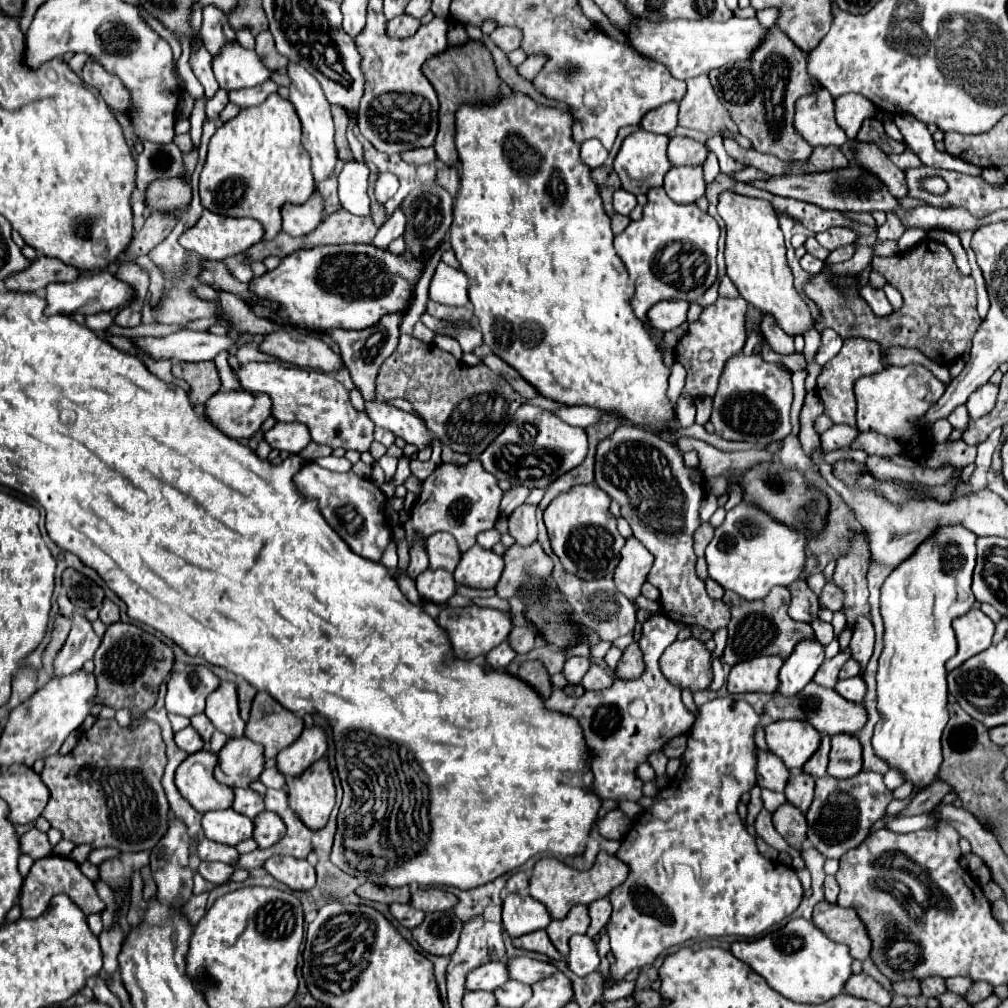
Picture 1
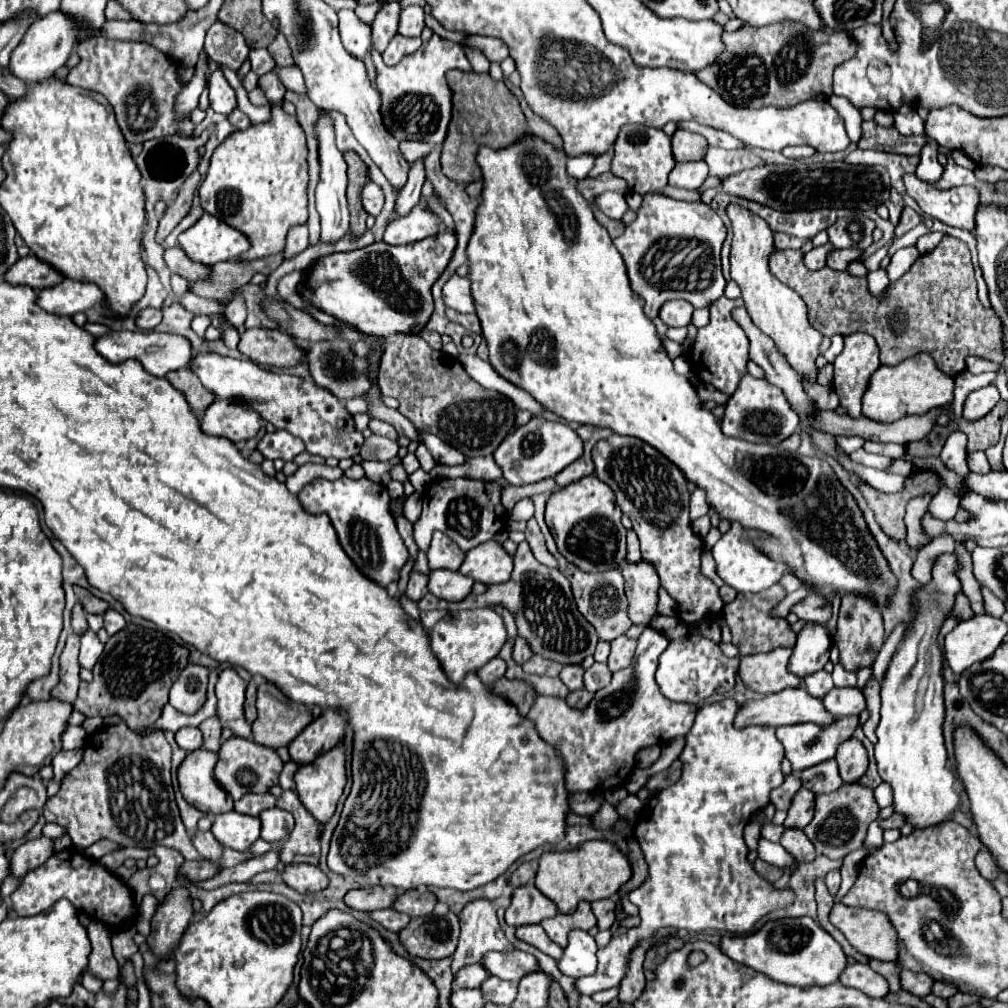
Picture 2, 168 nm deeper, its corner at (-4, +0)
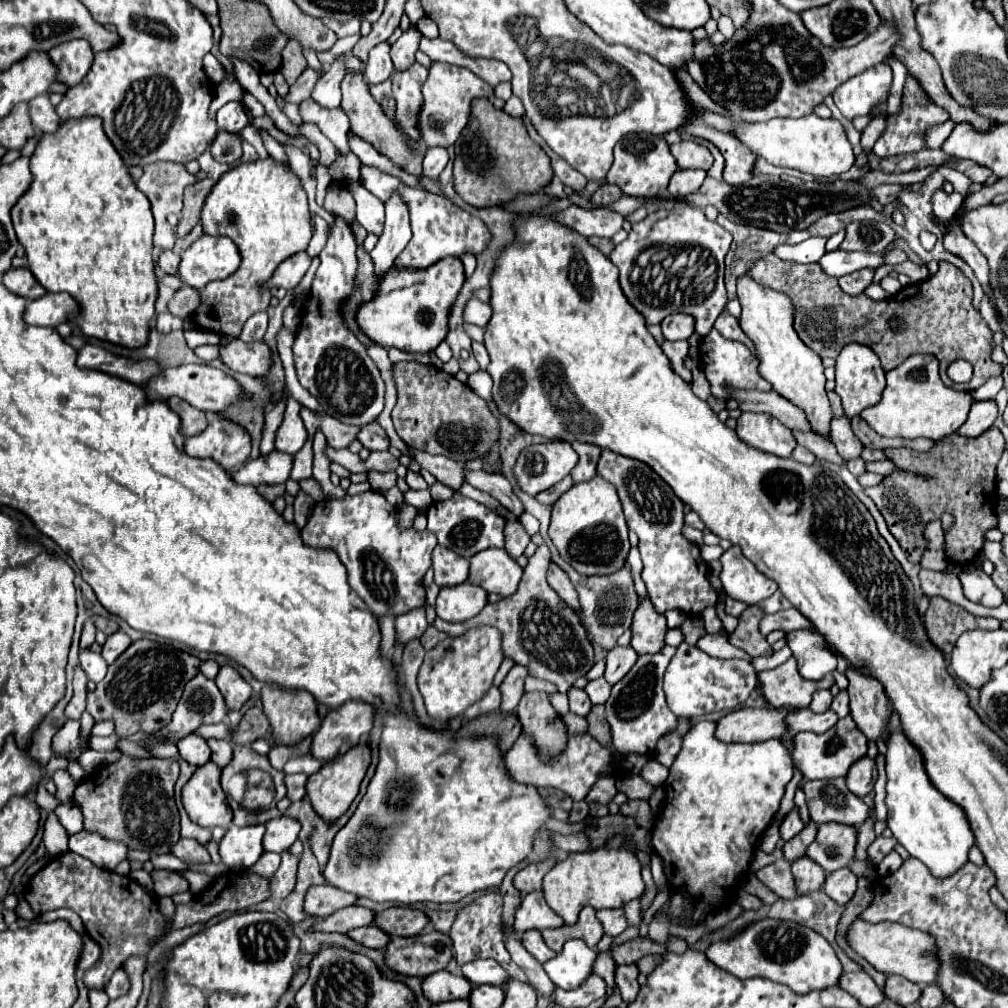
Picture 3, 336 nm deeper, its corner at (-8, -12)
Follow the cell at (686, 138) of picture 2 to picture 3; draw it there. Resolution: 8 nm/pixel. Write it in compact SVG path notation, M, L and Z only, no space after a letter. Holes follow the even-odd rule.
M679 141L671 145L671 155L675 157L679 169L709 169L713 165L713 155L693 141Z

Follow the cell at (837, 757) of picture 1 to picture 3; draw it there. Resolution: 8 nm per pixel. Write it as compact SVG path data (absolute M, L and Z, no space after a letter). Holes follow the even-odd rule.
M861 757L859 761L855 761L855 765L851 765L845 779L847 779L847 789L851 793L855 793L857 797L865 797L867 793L873 791L873 785L877 781L875 761L869 757Z

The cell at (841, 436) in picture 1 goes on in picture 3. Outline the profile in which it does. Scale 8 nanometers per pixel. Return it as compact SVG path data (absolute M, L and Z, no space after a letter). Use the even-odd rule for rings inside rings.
M841 429L833 435L833 443L837 445L837 451L839 455L845 459L845 461L851 461L851 459L857 459L861 457L861 451L863 451L863 443L853 435L851 429Z

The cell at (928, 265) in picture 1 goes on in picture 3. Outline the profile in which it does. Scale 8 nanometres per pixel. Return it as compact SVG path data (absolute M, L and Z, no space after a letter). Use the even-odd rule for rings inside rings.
M771 255L759 259L749 269L749 273L757 283L775 291L783 291L793 299L795 329L799 337L823 359L835 359L839 351L853 341L869 345L879 355L885 371L895 369L911 355L929 353L939 359L943 383L957 391L973 391L981 387L989 377L1003 373L1003 365L991 359L993 331L971 303L971 281L959 267L949 261L939 261L939 271L927 281L903 287L897 295L883 301L873 301L865 293L843 293L837 285L837 279L821 273L817 263L799 265ZM957 359L965 359L973 365L975 373L971 383L957 385L947 377L947 367Z

